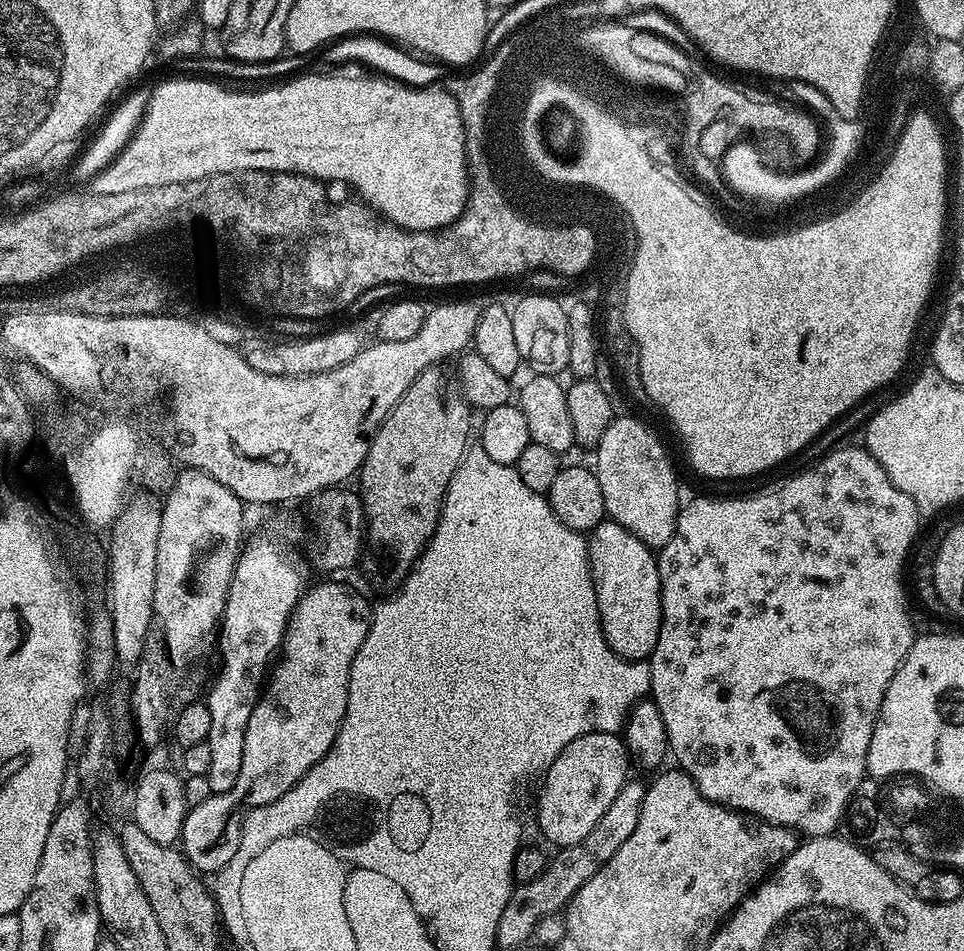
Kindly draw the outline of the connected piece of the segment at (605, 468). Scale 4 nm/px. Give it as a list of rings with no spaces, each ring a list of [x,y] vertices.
[[[617,415],[596,443],[594,455],[594,471],[598,486],[602,486],[605,513],[647,548],[664,548],[674,534],[682,499],[676,489],[676,472],[663,442],[642,421]]]

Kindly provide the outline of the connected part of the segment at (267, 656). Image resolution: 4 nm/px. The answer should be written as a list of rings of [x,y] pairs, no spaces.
[[[294,517],[276,520],[272,528],[266,529],[265,532],[256,532],[253,536],[251,533],[243,545],[240,557],[236,559],[236,569],[230,582],[224,614],[218,625],[220,665],[216,668],[216,681],[206,697],[210,710],[210,770],[207,776],[213,793],[229,792],[234,782],[238,782],[238,770],[242,767],[242,738],[246,738],[246,722],[250,722],[250,714],[260,701],[274,654],[279,653],[284,642],[284,631],[288,629],[292,611],[296,609],[296,603],[309,587],[308,568],[300,561],[299,554],[292,549],[292,544],[298,543],[303,536],[304,528]]]

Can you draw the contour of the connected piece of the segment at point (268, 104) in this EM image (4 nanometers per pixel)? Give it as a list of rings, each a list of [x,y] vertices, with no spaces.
[[[335,74],[328,76],[300,76],[297,80],[288,80],[277,88],[268,88],[265,92],[227,92],[219,88],[208,78],[202,80],[168,80],[165,84],[156,84],[152,90],[149,106],[142,117],[136,132],[121,152],[113,158],[105,169],[90,181],[91,191],[95,195],[126,194],[130,190],[142,190],[150,186],[166,186],[174,182],[201,180],[204,176],[217,176],[231,172],[299,172],[302,176],[311,176],[313,180],[329,182],[337,180],[340,184],[349,184],[357,192],[359,199],[373,212],[379,212],[385,220],[407,228],[410,232],[434,232],[456,221],[468,207],[468,160],[464,151],[464,126],[458,102],[443,87],[409,87],[396,79],[378,74],[375,80],[339,80]]]

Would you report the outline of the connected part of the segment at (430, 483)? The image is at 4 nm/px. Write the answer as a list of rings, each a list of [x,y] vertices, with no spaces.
[[[433,366],[427,368],[422,374],[418,374],[418,378],[414,378],[414,382],[406,390],[406,394],[402,394],[402,398],[394,406],[394,410],[386,419],[377,427],[376,433],[372,435],[372,441],[368,444],[368,453],[364,459],[363,466],[360,467],[358,473],[358,481],[360,480],[360,488],[358,487],[358,495],[366,521],[366,555],[363,557],[362,565],[366,571],[372,575],[372,580],[376,584],[392,584],[391,586],[399,586],[403,584],[404,579],[408,577],[408,573],[412,571],[415,563],[419,560],[420,555],[424,553],[424,547],[427,546],[429,540],[432,539],[434,530],[440,521],[440,512],[444,509],[444,495],[450,486],[450,482],[456,473],[456,467],[464,461],[464,453],[470,447],[468,435],[473,435],[472,415],[473,409],[467,400],[460,395],[459,391],[454,387],[453,381],[444,377],[443,367]]]

